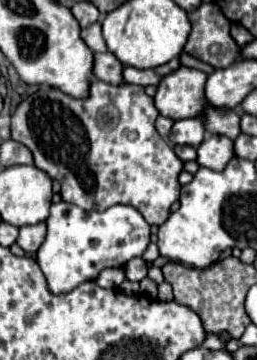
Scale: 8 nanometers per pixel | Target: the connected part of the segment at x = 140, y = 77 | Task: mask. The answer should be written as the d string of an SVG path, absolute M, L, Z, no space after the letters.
M174 59L172 63L162 65L162 67L158 67L158 69L130 69L130 67L124 67L122 77L124 77L126 83L148 87L148 85L158 85L164 75L168 75L170 71L174 71L174 69L178 69L178 67L180 67L180 61L178 61L178 59Z

